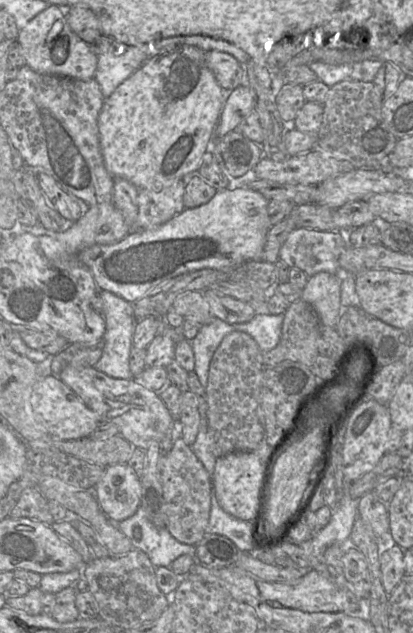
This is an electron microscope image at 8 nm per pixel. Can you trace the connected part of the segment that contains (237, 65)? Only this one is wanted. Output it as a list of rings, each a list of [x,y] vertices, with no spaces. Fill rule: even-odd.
[[[207,51],[204,55],[207,67],[224,90],[249,86],[242,63],[226,52]]]

